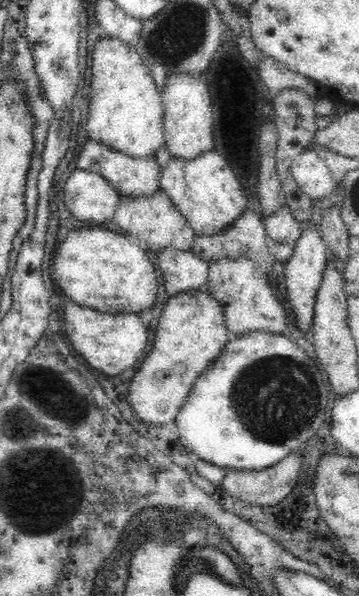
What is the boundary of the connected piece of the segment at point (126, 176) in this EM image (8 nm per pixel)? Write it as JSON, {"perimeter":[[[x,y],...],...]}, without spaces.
{"perimeter":[[[88,137],[82,143],[82,149],[80,149],[78,155],[80,157],[76,161],[78,163],[77,167],[88,171],[97,171],[111,183],[113,189],[121,197],[124,195],[152,195],[154,191],[160,189],[159,179],[162,166],[158,163],[156,154],[144,158],[129,157],[129,155],[97,141],[97,139]]]}

